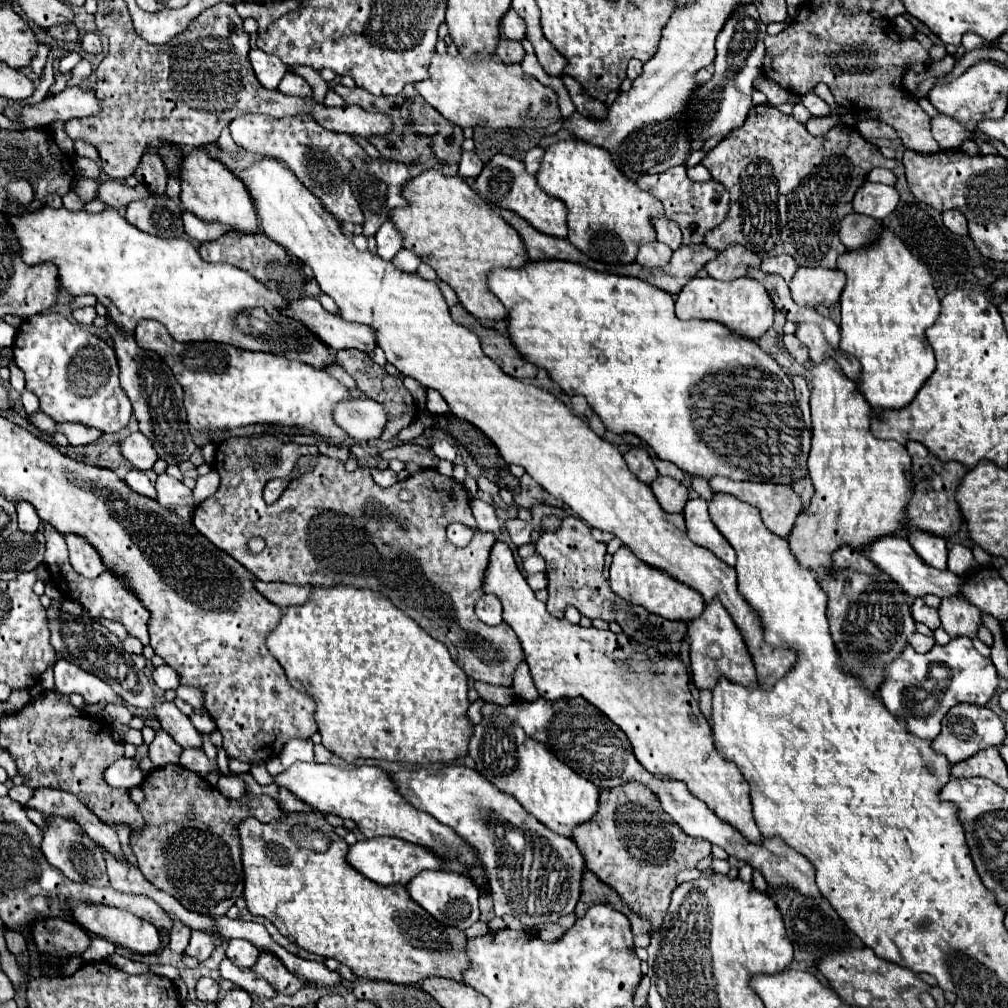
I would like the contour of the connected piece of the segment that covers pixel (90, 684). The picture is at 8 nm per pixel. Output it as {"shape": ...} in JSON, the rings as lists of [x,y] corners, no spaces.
{"shape":[[[65,659],[55,663],[55,689],[63,695],[79,693],[83,695],[85,703],[123,703],[123,699],[115,695],[105,681],[83,671],[81,667],[75,667],[73,663],[67,663]]]}

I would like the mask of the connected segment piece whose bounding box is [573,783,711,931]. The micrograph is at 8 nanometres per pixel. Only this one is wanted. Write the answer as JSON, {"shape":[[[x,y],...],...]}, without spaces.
{"shape":[[[625,783],[621,787],[603,789],[599,797],[599,811],[581,827],[575,827],[573,841],[581,849],[587,869],[591,869],[603,883],[613,887],[623,901],[643,917],[649,917],[653,923],[653,931],[657,931],[663,923],[663,917],[669,909],[671,893],[675,889],[675,875],[683,869],[695,869],[701,857],[711,855],[711,843],[699,837],[689,837],[679,829],[675,821],[669,819],[667,813],[661,811],[659,799],[643,785],[643,783]]]}

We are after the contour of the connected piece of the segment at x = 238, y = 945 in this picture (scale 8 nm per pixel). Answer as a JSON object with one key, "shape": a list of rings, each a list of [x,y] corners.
{"shape":[[[231,939],[227,945],[227,957],[237,967],[253,967],[259,957],[259,949],[245,939]]]}

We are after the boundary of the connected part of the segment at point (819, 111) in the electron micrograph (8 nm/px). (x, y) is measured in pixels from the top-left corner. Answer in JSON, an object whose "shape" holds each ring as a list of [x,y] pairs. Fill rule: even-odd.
{"shape":[[[807,93],[805,97],[803,97],[803,105],[809,109],[809,113],[811,115],[815,115],[815,117],[823,117],[823,115],[829,115],[831,113],[831,107],[821,99],[821,97],[817,97],[817,95],[813,95],[813,93]]]}

